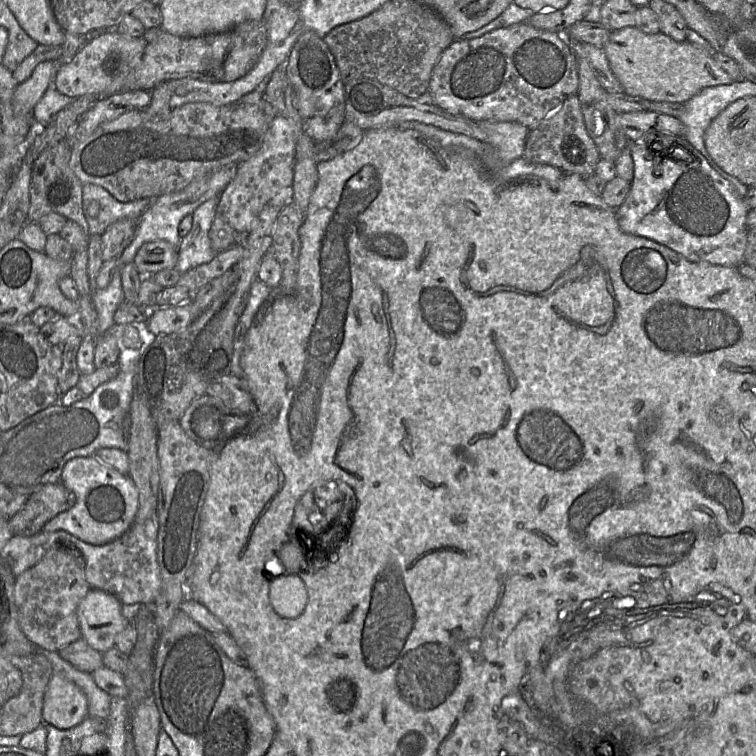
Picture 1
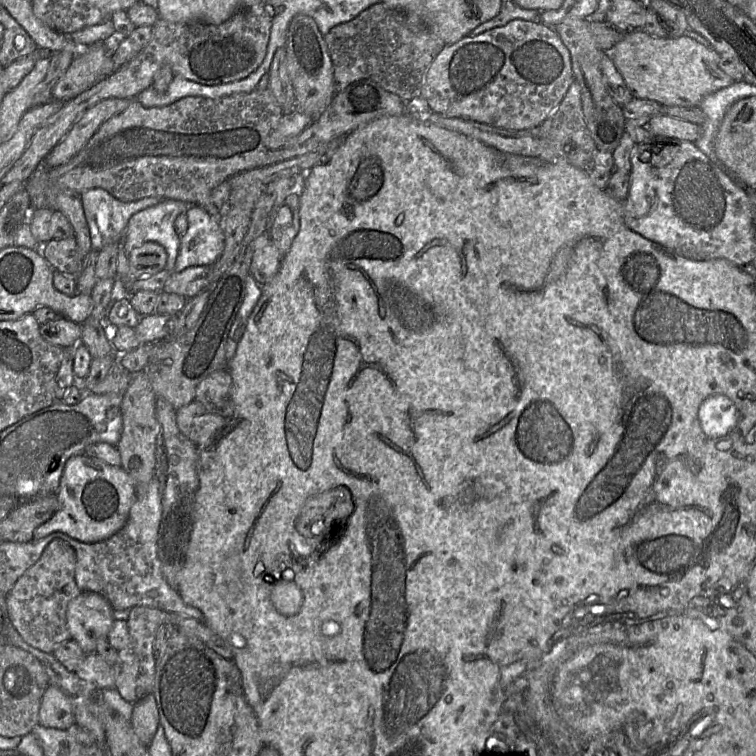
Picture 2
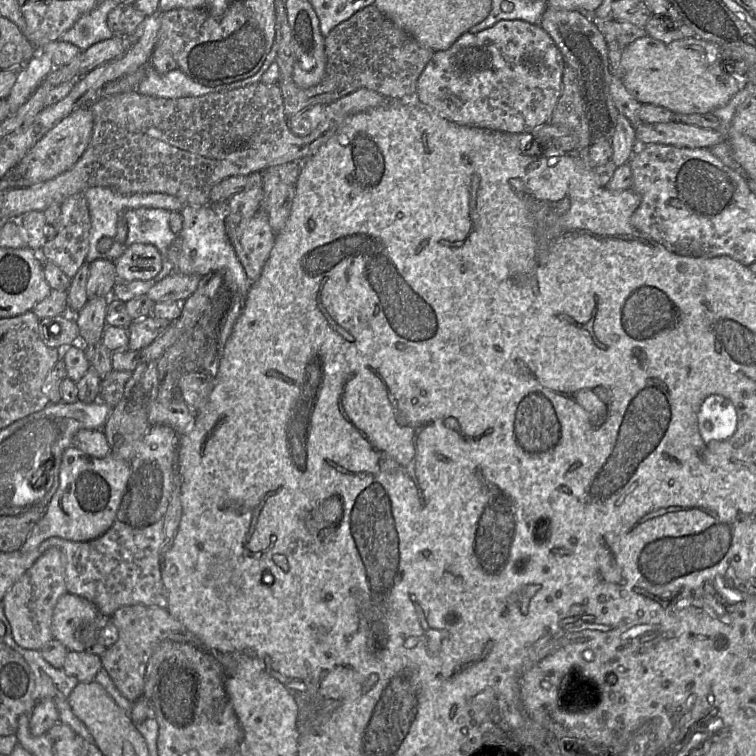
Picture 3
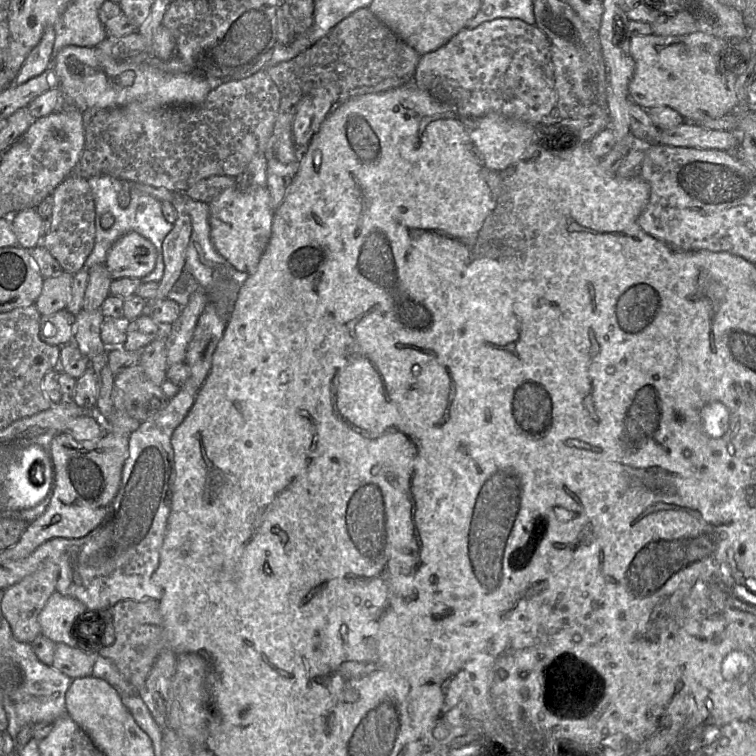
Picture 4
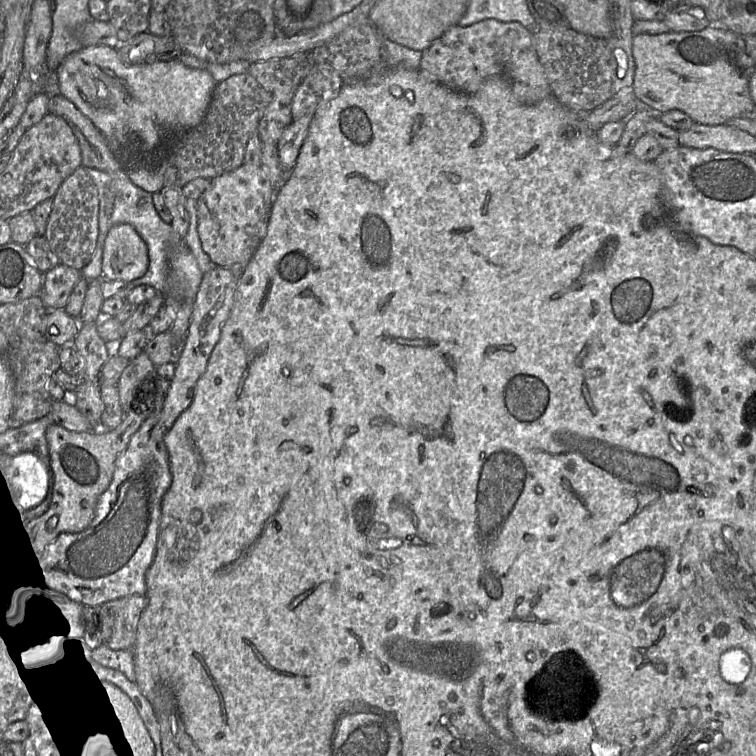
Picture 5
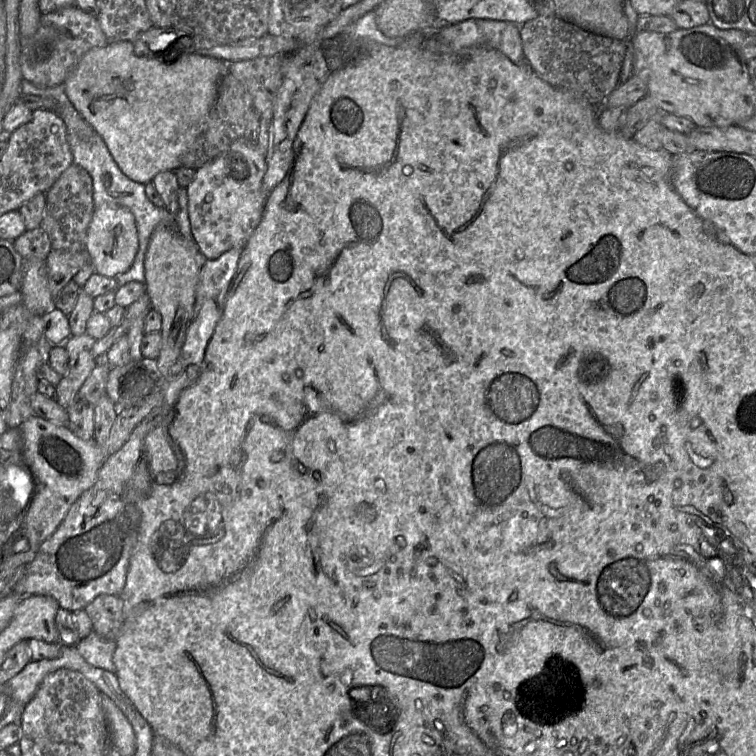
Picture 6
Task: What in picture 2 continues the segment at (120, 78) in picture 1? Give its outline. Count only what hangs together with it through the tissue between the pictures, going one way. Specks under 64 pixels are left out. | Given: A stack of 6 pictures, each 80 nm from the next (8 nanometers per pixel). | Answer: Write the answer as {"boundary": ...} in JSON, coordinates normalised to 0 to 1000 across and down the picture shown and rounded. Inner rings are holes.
{"boundary":[[[143,50],[104,62],[104,70],[70,115],[67,131],[90,134],[149,98],[153,94],[149,71],[155,54],[153,50]]]}

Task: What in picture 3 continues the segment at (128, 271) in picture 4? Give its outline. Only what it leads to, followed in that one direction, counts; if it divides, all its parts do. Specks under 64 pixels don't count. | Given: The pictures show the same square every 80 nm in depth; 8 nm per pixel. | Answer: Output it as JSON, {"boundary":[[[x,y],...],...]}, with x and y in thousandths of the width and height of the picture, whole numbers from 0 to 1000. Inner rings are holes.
{"boundary":[[[177,321],[151,345],[157,372],[198,370],[214,354],[210,331],[197,321]]]}

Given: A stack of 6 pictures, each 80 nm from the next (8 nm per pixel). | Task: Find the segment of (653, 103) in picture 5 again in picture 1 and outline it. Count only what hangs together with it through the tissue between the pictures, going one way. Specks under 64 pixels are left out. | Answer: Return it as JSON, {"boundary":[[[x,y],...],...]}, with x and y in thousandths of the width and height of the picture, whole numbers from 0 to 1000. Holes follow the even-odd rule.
{"boundary":[[[843,36],[812,40],[799,67],[824,120],[861,135],[903,138],[934,115],[971,108],[931,63],[910,53],[896,56],[876,42],[853,45]]]}

